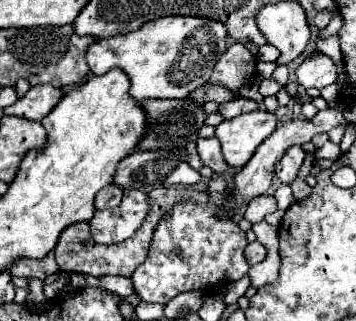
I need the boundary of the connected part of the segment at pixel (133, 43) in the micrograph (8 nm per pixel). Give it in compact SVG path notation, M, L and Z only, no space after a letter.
M159 17L127 35L97 39L87 51L87 65L93 75L103 75L113 67L127 73L131 97L143 99L183 99L205 85L217 59L227 49L227 27L203 17Z

